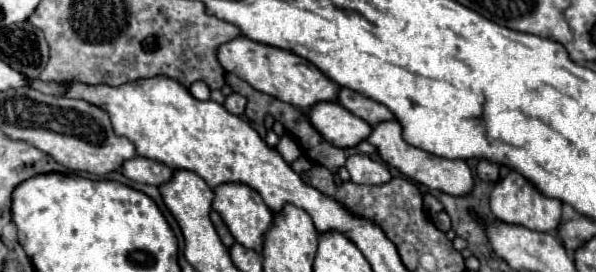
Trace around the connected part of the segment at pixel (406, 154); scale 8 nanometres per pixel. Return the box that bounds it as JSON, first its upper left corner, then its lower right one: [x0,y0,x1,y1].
[368,121,474,197]

